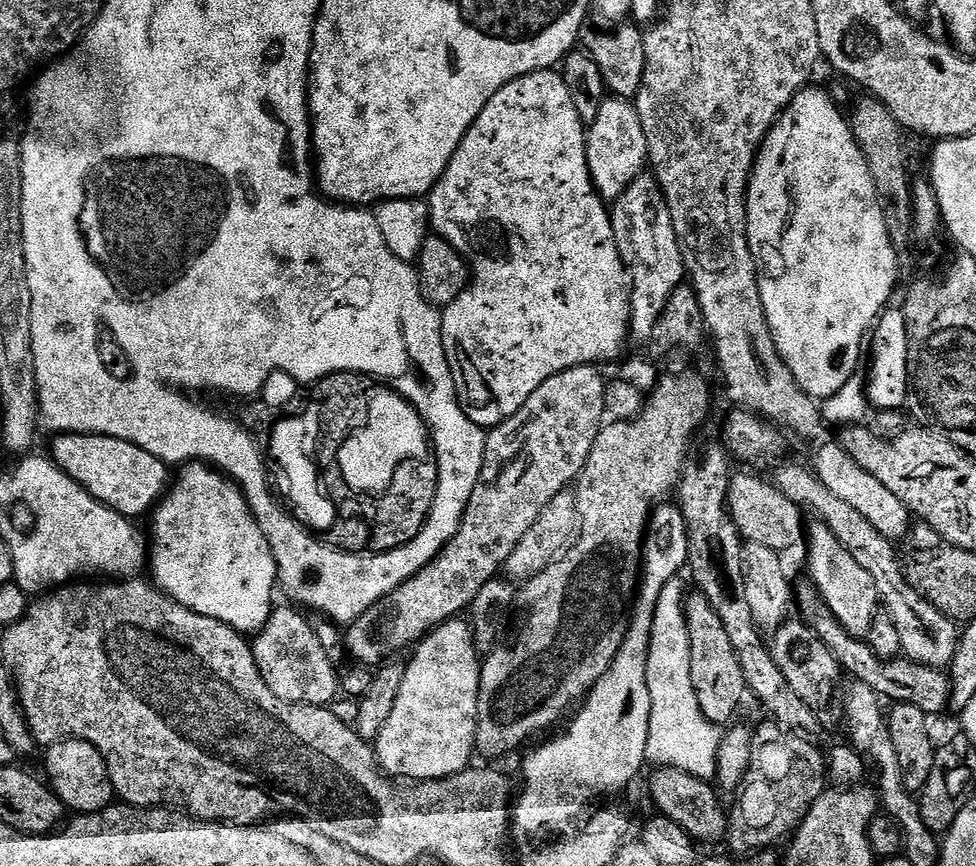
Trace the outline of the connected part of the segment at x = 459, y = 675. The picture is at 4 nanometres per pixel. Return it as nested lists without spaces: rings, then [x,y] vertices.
[[[464,618],[448,620],[432,629],[415,645],[411,656],[412,661],[403,665],[404,677],[402,686],[398,686],[398,698],[394,698],[394,710],[390,710],[390,718],[386,718],[386,726],[382,726],[374,742],[374,751],[381,769],[389,777],[405,776],[403,779],[408,782],[441,780],[463,772],[473,763],[482,656],[473,639],[472,625]]]

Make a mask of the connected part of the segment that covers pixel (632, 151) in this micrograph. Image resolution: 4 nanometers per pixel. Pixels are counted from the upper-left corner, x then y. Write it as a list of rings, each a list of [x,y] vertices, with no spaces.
[[[606,98],[602,102],[602,110],[598,110],[598,118],[594,118],[594,122],[587,129],[586,139],[588,142],[588,169],[592,175],[592,185],[595,186],[604,201],[615,202],[639,176],[645,175],[646,165],[649,163],[646,134],[642,130],[642,122],[636,113],[635,103],[624,98]]]

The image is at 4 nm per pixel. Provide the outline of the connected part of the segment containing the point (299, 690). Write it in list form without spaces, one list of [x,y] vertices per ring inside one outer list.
[[[277,607],[263,630],[255,633],[251,646],[258,670],[266,686],[270,686],[270,690],[286,702],[309,704],[315,708],[331,705],[336,691],[339,693],[342,688],[337,665],[333,664],[326,650],[322,650],[309,617],[304,617],[303,611],[292,608]]]

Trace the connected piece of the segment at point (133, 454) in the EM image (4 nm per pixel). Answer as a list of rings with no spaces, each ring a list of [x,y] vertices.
[[[65,432],[57,435],[52,444],[50,459],[69,476],[87,490],[99,504],[113,508],[118,514],[129,518],[136,516],[147,517],[160,503],[165,492],[170,488],[169,465],[163,464],[154,454],[146,454],[142,446],[134,446],[134,442],[122,442],[122,438],[110,438],[109,436],[87,436],[77,432]]]

